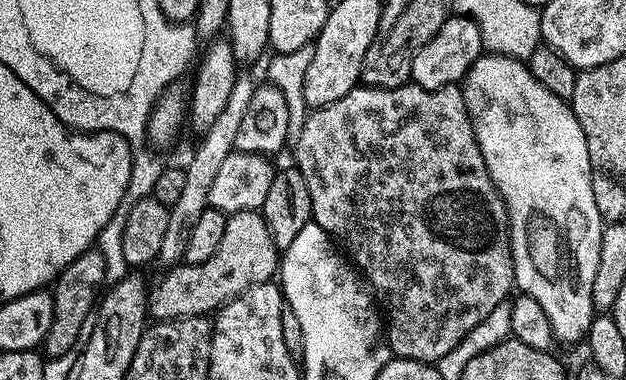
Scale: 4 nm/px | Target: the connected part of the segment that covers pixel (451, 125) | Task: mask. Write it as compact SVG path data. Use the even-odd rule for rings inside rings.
M411 82L397 88L357 86L350 90L350 94L338 98L338 102L309 111L295 140L294 164L306 178L306 186L310 186L312 220L322 226L322 230L326 230L337 245L342 246L372 289L386 317L386 339L393 357L420 360L426 364L440 360L450 354L450 350L454 350L454 346L458 346L458 342L462 342L462 338L466 338L466 334L470 334L470 330L474 330L474 326L478 326L478 322L482 322L482 318L486 318L498 302L513 295L516 275L512 265L512 238L508 235L508 207L486 170L482 150L472 129L472 117L466 110L464 93L457 85L442 86L438 90L426 90Z

